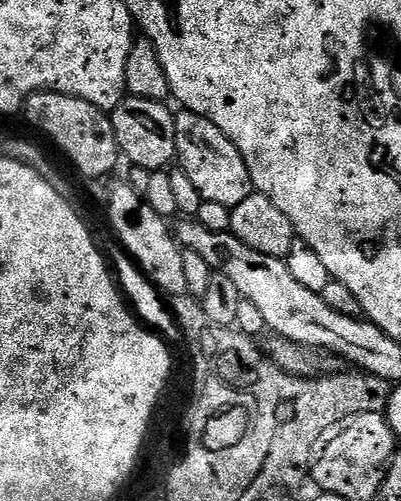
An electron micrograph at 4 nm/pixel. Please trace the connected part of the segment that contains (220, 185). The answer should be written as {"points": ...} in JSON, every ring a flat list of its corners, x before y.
{"points":[[178,111,175,116,175,142,177,143,177,159,180,171,191,178,195,190,199,190,202,200,220,202,230,210,239,206,243,198,247,198,251,191,249,171,239,154,239,150,207,118,194,112]]}

